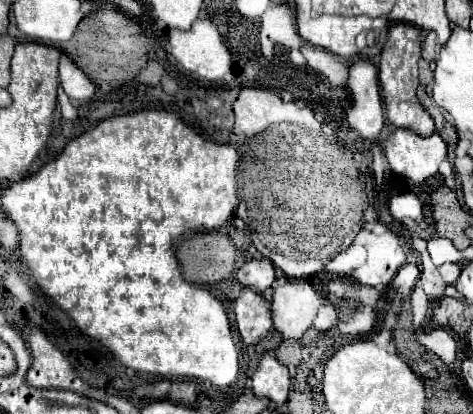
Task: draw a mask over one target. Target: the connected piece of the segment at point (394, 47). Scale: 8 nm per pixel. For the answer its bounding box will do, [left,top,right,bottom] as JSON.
[378,23,434,137]

